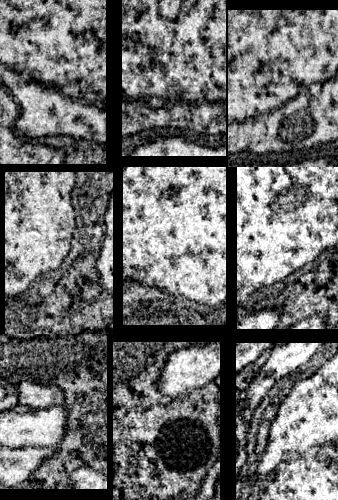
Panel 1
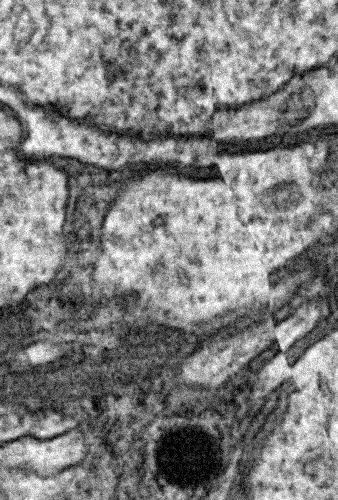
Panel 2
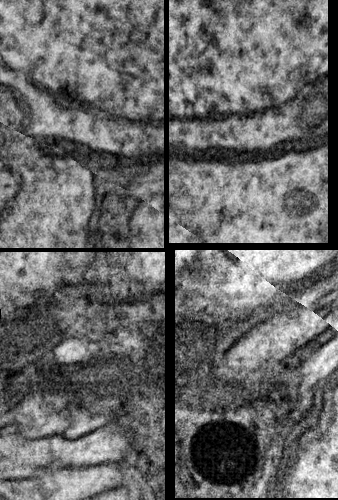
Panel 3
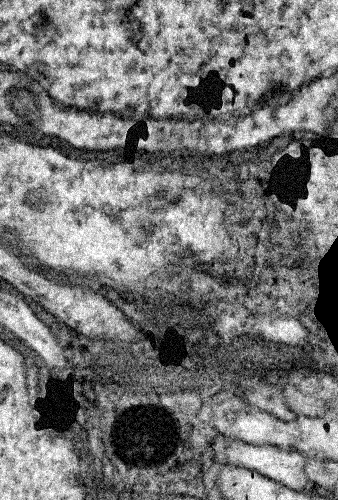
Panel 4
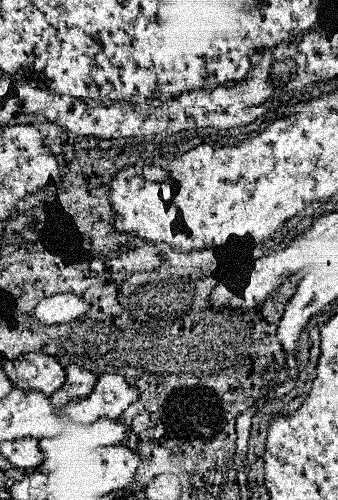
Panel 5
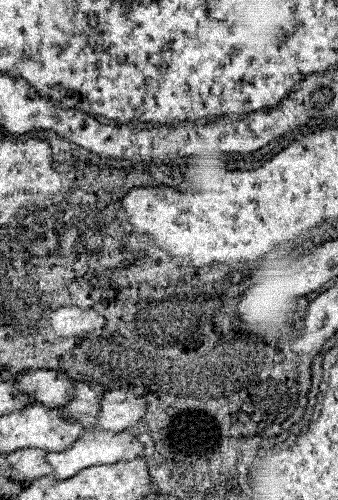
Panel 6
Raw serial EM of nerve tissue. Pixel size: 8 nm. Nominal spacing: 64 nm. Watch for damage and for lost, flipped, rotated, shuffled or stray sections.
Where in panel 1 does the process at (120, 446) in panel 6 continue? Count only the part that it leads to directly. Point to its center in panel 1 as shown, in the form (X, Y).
(12, 467)

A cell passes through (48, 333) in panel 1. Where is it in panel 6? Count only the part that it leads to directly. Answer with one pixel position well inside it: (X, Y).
(66, 320)

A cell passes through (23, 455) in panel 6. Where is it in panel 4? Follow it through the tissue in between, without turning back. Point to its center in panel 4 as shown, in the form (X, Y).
(324, 475)

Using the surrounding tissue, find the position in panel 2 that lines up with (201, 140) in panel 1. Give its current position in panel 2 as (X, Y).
(191, 172)

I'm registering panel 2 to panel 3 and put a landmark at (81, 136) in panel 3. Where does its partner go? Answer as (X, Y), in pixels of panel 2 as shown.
(72, 152)

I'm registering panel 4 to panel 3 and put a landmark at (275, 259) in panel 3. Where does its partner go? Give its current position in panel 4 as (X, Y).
(80, 252)

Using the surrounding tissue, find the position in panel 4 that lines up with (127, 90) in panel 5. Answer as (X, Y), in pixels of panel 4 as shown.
(175, 112)

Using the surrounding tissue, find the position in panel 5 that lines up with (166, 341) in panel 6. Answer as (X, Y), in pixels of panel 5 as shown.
(162, 321)

